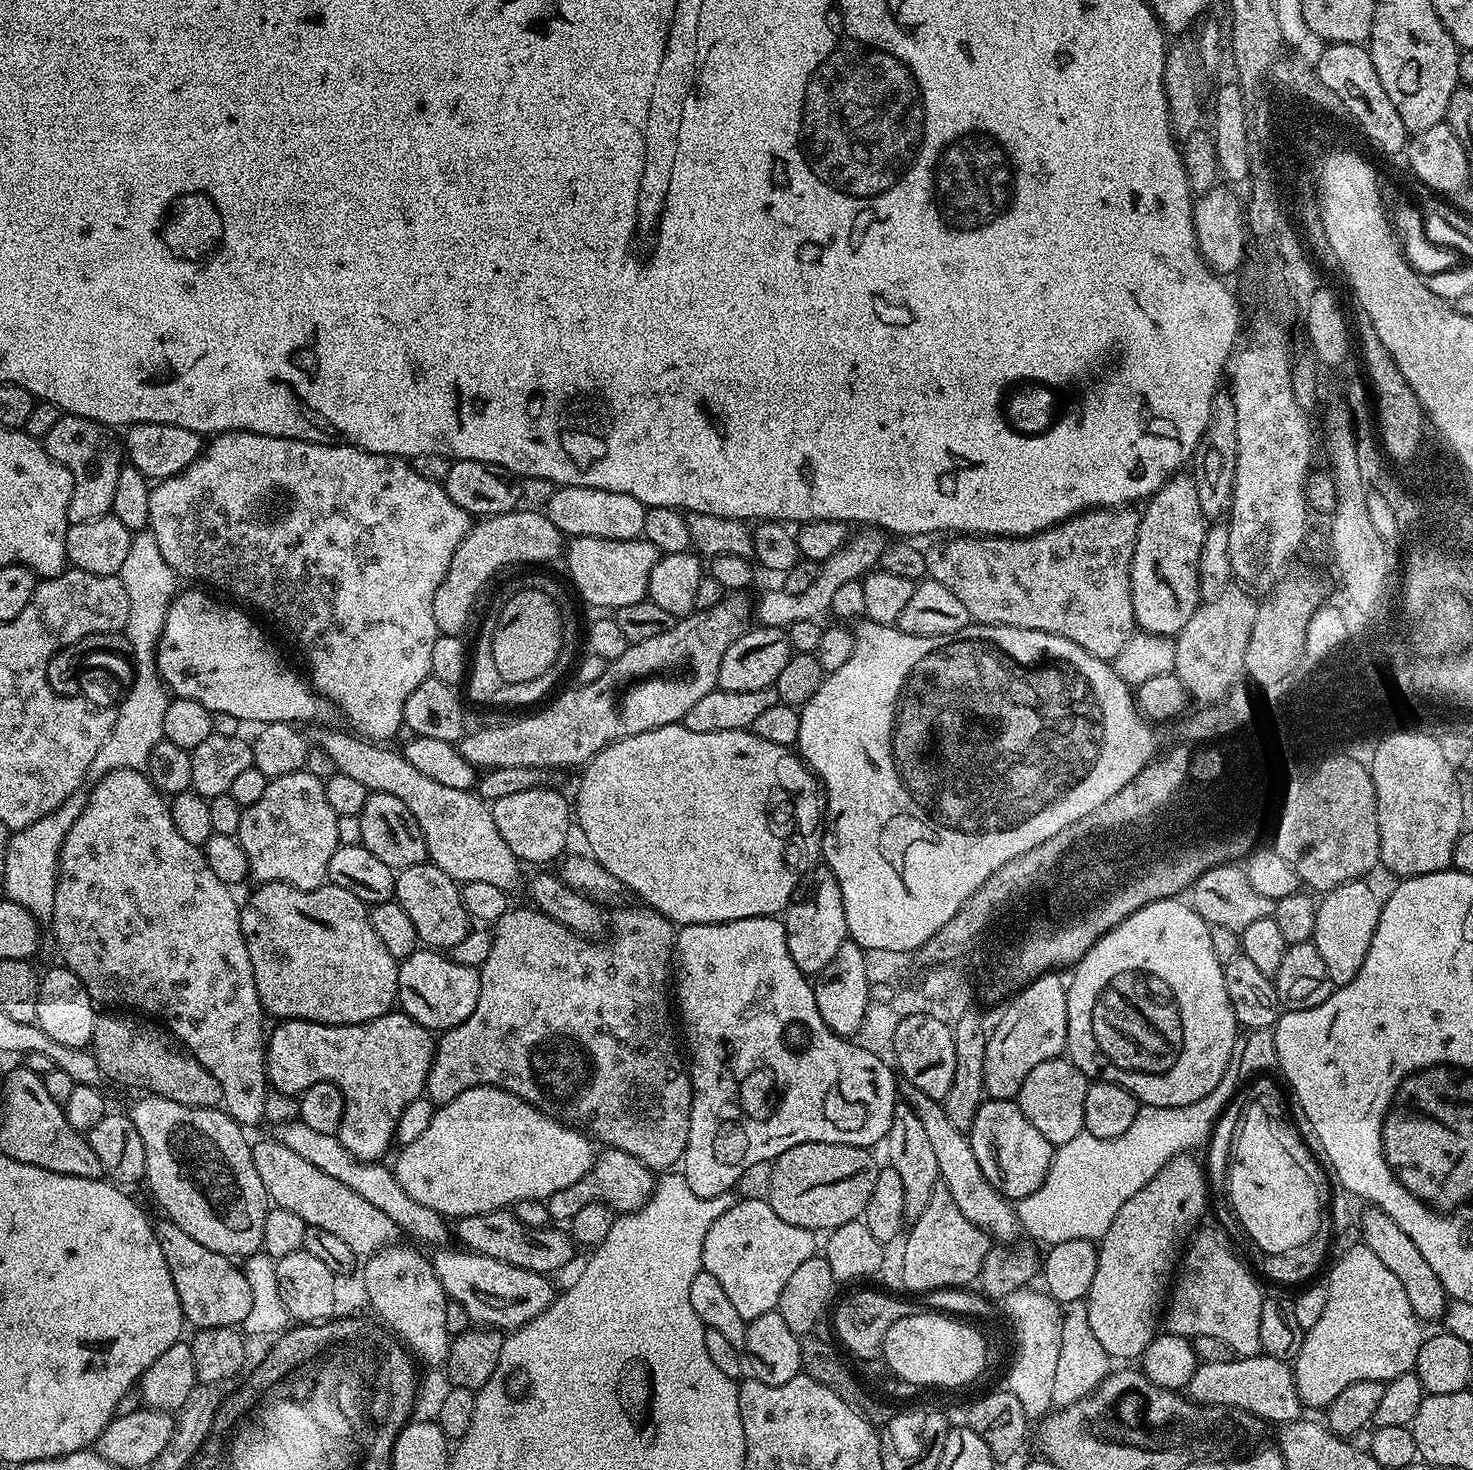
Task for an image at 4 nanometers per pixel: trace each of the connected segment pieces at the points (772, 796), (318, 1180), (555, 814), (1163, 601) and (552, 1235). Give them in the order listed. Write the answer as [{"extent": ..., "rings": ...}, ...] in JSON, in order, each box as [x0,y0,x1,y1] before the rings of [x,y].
[{"extent":[574,723,822,925],"rings":[[[683,723],[667,724],[642,734],[622,738],[607,744],[597,752],[583,769],[584,777],[574,796],[574,820],[580,824],[580,832],[588,843],[587,851],[618,882],[622,882],[629,893],[641,896],[643,903],[660,912],[673,925],[721,924],[755,916],[776,916],[792,903],[798,892],[802,877],[809,871],[808,856],[819,857],[822,852],[822,788],[811,768],[800,759],[792,748],[774,746],[766,738],[758,738],[750,730],[722,730],[710,734],[698,734],[684,727]]]},{"extent":[252,1138,398,1258],"rings":[[[275,1138],[255,1141],[252,1144],[254,1170],[258,1170],[258,1178],[262,1178],[262,1186],[266,1186],[268,1199],[275,1207],[285,1208],[298,1214],[302,1222],[308,1226],[322,1226],[322,1230],[330,1230],[330,1234],[338,1234],[341,1242],[346,1242],[350,1250],[358,1258],[367,1258],[397,1243],[398,1229],[382,1210],[366,1202],[359,1194],[354,1194],[350,1186],[342,1186],[338,1178],[330,1178],[330,1174],[322,1174],[318,1166],[304,1161],[294,1150],[282,1146]]]},{"extent":[490,787,574,866],"rings":[[[548,787],[522,790],[518,794],[509,794],[507,798],[491,801],[490,804],[498,834],[502,834],[506,846],[510,846],[516,859],[525,865],[548,866],[551,860],[559,861],[566,852],[564,847],[568,844],[568,827],[574,824],[570,815],[570,800]]]},{"extent":[1130,475,1206,638],"rings":[[[1191,475],[1173,476],[1143,505],[1130,566],[1130,590],[1134,602],[1134,618],[1139,631],[1148,632],[1151,636],[1174,638],[1182,630],[1182,626],[1190,622],[1190,614],[1194,614],[1194,610],[1200,607],[1202,601],[1198,586],[1198,558],[1202,554],[1205,531],[1206,521],[1202,514],[1202,505],[1198,503],[1196,483]]]},{"extent":[454,1210,574,1274],"rings":[[[497,1210],[486,1214],[470,1214],[459,1217],[454,1224],[454,1236],[461,1240],[463,1247],[486,1258],[518,1266],[522,1270],[553,1274],[564,1268],[572,1260],[574,1241],[567,1231],[560,1226],[531,1228],[516,1217],[515,1211]]]}]

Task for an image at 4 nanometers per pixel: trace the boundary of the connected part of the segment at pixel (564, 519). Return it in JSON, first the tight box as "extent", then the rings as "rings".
{"extent":[546,486,645,540],"rings":[[[560,486],[550,498],[546,514],[558,531],[568,538],[593,536],[611,540],[635,540],[644,534],[645,507],[645,504],[638,502],[638,498],[630,494],[618,494],[586,486]]]}

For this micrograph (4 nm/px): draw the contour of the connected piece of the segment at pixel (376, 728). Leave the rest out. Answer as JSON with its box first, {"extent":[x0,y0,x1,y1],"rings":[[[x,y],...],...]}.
{"extent":[148,432,473,741],"rings":[[[222,432],[213,435],[211,440],[212,445],[209,448],[207,445],[191,466],[177,476],[159,481],[152,488],[148,528],[162,550],[162,558],[166,558],[166,566],[170,566],[181,581],[197,580],[200,586],[213,584],[216,588],[228,588],[233,601],[249,609],[261,608],[270,619],[277,620],[304,651],[308,659],[307,675],[313,689],[329,705],[335,709],[337,706],[348,719],[347,727],[365,740],[391,741],[404,723],[406,698],[410,698],[410,694],[414,694],[414,690],[418,690],[418,686],[432,675],[430,654],[438,635],[434,622],[434,590],[438,590],[446,578],[450,558],[454,558],[454,550],[458,550],[462,538],[472,529],[473,517],[462,510],[462,506],[454,506],[454,502],[450,502],[443,483],[422,478],[407,459],[399,456],[364,452],[348,444],[311,444],[308,440],[259,436],[253,432]]]}

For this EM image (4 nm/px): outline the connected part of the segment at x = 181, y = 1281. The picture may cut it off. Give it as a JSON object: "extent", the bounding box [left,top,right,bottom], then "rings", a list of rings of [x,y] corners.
{"extent":[155,1218,252,1330],"rings":[[[164,1218],[161,1221],[155,1225],[158,1246],[162,1246],[162,1258],[166,1258],[166,1266],[170,1266],[170,1278],[174,1278],[174,1290],[178,1290],[185,1321],[196,1330],[243,1325],[246,1314],[250,1314],[252,1301],[250,1282],[246,1282],[243,1271],[237,1265],[235,1268],[229,1257],[206,1250],[202,1242],[194,1242],[194,1238],[173,1220]]]}

